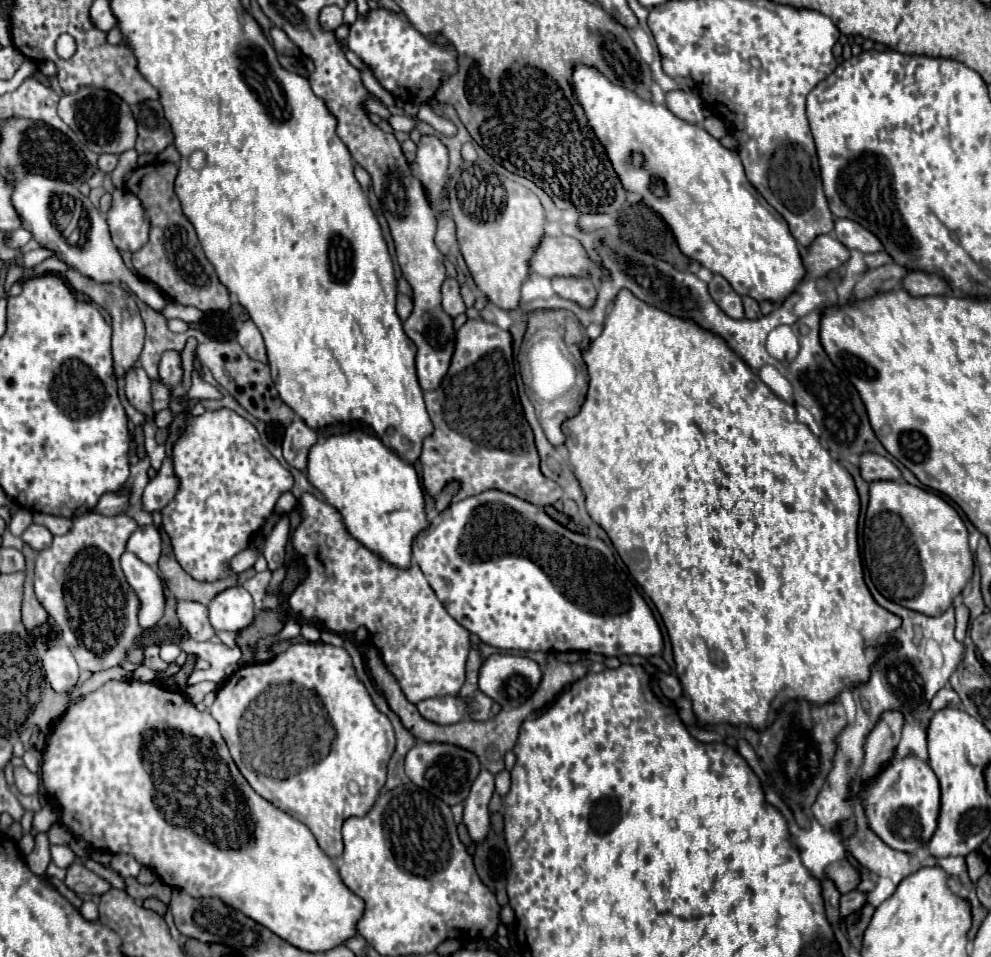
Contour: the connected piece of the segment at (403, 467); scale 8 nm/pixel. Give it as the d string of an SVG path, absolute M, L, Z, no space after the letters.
M358 428L316 442L308 454L306 476L324 494L326 502L342 514L356 540L398 568L410 566L412 540L428 526L424 490L412 464L384 446L378 436Z

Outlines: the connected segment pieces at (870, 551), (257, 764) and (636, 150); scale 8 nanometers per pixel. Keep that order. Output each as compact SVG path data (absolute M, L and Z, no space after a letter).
M880 480L870 484L864 544L864 562L878 592L892 602L926 616L944 614L974 574L974 558L968 546L968 530L958 512L938 494L916 488L904 480Z
M302 642L270 662L242 666L218 690L210 714L220 724L222 738L248 784L276 808L306 824L330 858L342 856L342 822L346 816L364 816L372 808L386 782L388 758L396 744L390 720L374 706L346 648Z
M576 64L572 70L572 90L584 108L590 128L606 150L614 172L626 192L642 196L642 202L658 212L672 228L684 256L698 260L704 268L724 276L740 296L752 296L758 302L784 302L796 290L804 276L800 246L790 236L788 224L748 182L744 166L736 152L724 148L704 128L676 118L666 106L644 100L636 92L610 82L592 66Z

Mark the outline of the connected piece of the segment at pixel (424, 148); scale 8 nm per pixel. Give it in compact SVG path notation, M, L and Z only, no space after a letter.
M422 136L418 144L418 154L416 154L416 164L414 164L414 176L422 182L422 186L428 192L428 198L432 204L440 202L442 190L448 184L448 148L436 138L436 136Z

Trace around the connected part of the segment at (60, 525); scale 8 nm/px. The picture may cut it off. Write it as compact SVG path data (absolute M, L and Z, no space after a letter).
M36 512L34 514L34 522L46 526L52 534L66 534L72 526L72 522L64 516L52 516L52 514L44 514L44 512Z

